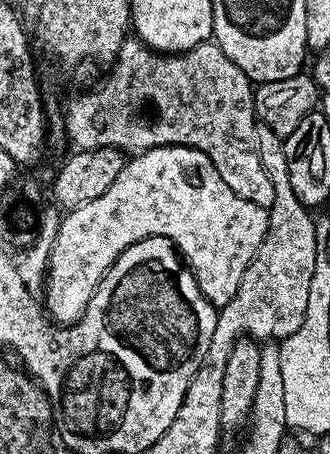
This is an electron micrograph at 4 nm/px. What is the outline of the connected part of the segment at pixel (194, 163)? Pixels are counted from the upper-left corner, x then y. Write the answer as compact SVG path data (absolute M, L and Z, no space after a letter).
M152 146L150 150L141 150L134 153L119 172L119 176L115 176L115 184L111 184L111 188L107 188L107 192L103 192L103 196L95 196L95 200L87 200L87 204L76 206L74 210L68 211L64 216L66 218L60 219L61 227L58 230L54 248L49 251L49 265L43 283L44 309L49 318L57 324L78 323L87 308L88 302L92 300L93 294L99 288L105 274L115 264L117 257L127 248L131 248L131 244L135 244L144 238L165 238L168 242L173 243L185 265L195 276L195 280L199 284L199 292L203 292L205 299L214 308L225 306L233 299L235 292L239 292L239 280L243 280L243 272L247 272L251 260L257 254L259 244L263 244L263 236L269 227L268 209L259 204L251 204L251 200L243 200L243 196L235 196L235 192L231 192L231 188L227 188L227 184L223 184L223 176L219 176L219 172L215 172L215 164L211 164L209 157L201 150L196 150L190 146Z

